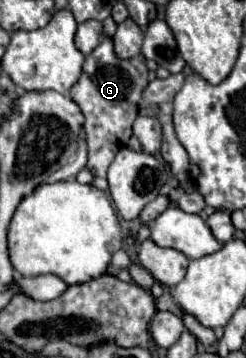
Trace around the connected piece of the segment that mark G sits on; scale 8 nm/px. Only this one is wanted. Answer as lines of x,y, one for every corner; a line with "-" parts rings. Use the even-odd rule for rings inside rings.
105,37
87,57
83,65
83,73
79,81
69,89
73,101
81,107
85,115
85,135
87,135
87,149
89,149
89,163
87,169
97,175
105,177
107,167
111,165
115,153
127,145
131,137
131,125
139,115
139,103
143,99
143,91
149,83
147,79
145,57
137,55
133,59
119,59
113,51
111,37

